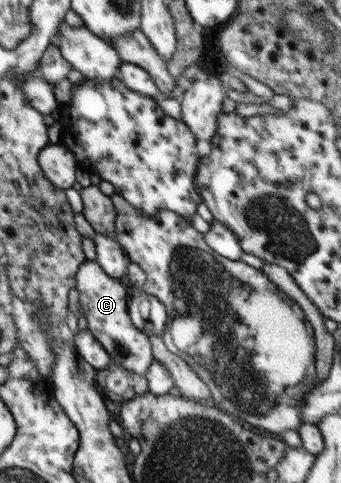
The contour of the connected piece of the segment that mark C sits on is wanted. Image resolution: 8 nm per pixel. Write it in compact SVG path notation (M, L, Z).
M96 261L84 262L75 274L76 289L79 292L81 310L87 320L87 330L111 356L111 363L139 375L146 375L154 360L149 336L139 331L131 321L128 302L130 289L124 280L109 277Z

